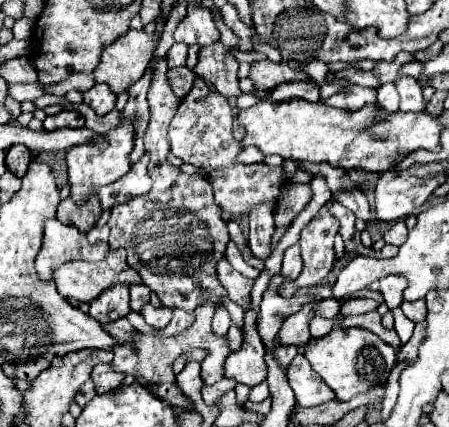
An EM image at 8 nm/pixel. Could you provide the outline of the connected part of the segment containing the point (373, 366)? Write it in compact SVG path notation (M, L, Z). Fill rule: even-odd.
M335 323L331 333L309 341L309 345L305 347L305 357L309 359L313 371L335 391L337 399L349 401L355 395L387 383L387 377L397 361L397 351L367 329L343 329L339 323Z

